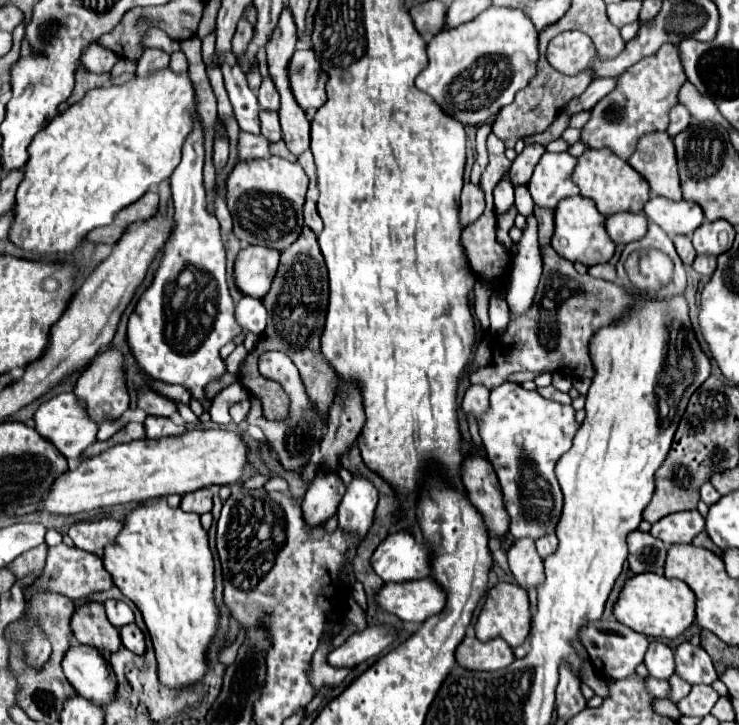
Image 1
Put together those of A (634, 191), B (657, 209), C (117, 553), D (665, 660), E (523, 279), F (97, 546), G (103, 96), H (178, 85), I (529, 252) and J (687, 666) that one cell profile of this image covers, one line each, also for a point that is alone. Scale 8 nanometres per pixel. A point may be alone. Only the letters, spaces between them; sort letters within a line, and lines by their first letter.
A
B
C
D
E I
F
G H
J

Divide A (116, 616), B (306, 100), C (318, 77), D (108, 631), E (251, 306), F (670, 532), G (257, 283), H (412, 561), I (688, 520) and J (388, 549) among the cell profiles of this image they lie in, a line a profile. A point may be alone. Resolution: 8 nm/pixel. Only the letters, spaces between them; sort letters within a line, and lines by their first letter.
A
B C
D
E
F I
G
H J

